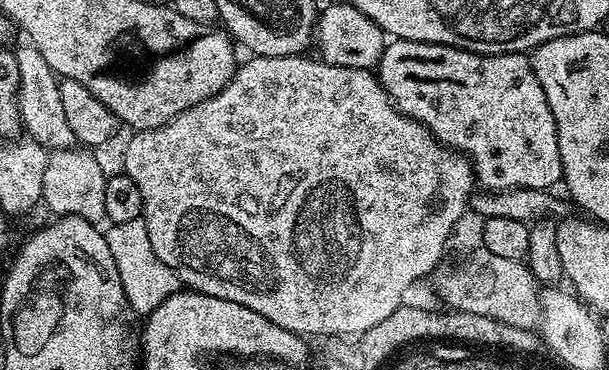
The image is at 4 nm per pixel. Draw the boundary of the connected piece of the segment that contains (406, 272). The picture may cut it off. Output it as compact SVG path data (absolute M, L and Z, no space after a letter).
M249 56L249 61L237 68L230 83L210 99L182 111L182 115L162 127L133 132L124 149L122 169L134 179L138 191L142 191L143 218L146 231L150 231L154 255L173 269L189 290L230 299L230 303L242 303L242 307L266 315L270 323L278 323L278 327L286 327L286 331L305 338L336 339L346 333L365 333L370 327L378 327L386 315L394 315L395 309L405 304L408 288L443 259L452 228L464 212L469 212L474 174L472 162L463 153L440 144L425 125L396 110L396 104L380 86L375 72L327 65L323 59L313 57Z

